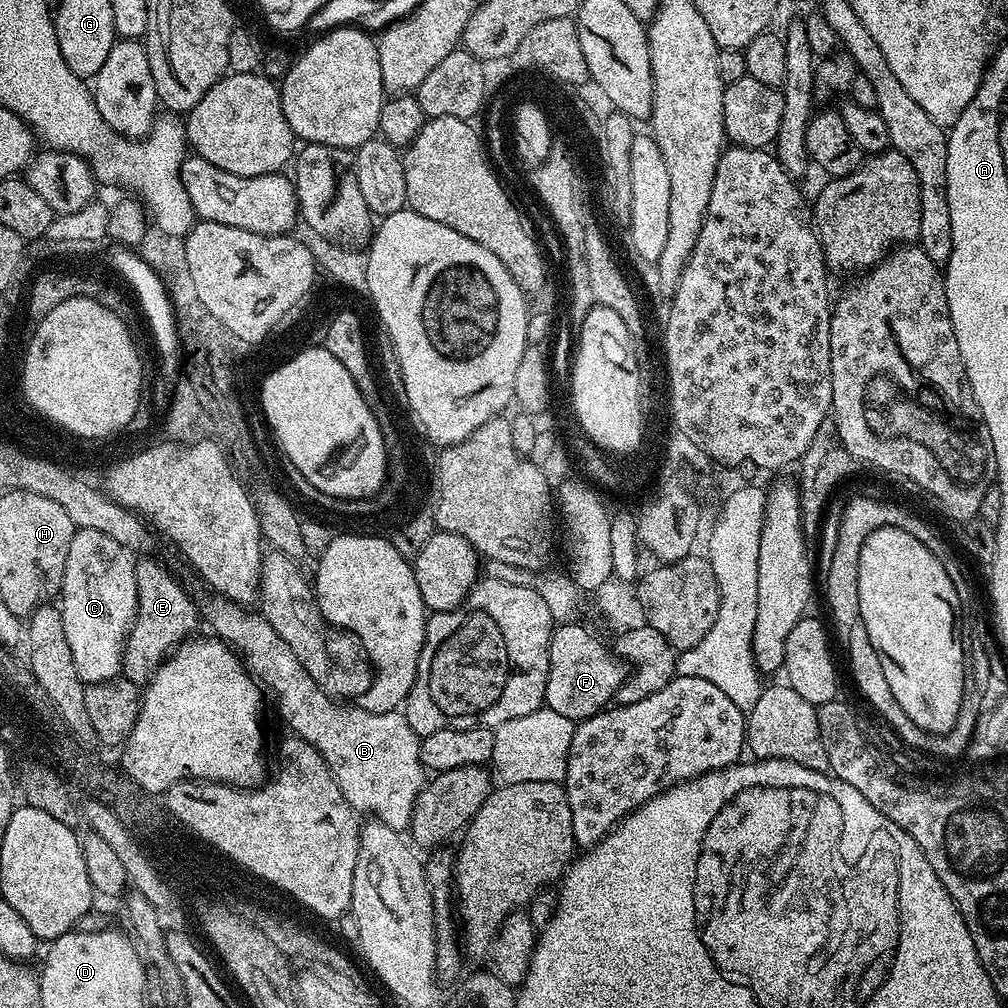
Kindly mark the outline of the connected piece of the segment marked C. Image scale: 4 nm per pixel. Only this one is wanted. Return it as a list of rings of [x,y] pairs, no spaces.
[[[77,528],[70,538],[70,554],[66,554],[58,607],[74,670],[85,685],[121,675],[124,642],[136,619],[137,606],[136,564],[128,549],[99,530]]]

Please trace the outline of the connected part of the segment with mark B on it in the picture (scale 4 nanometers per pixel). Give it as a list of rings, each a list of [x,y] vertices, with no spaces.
[[[208,594],[204,604],[202,600],[202,616],[208,619],[208,624],[213,633],[219,639],[229,643],[236,649],[242,657],[247,669],[256,677],[257,681],[269,693],[276,695],[276,708],[280,711],[280,716],[289,724],[291,731],[295,735],[301,736],[326,762],[328,769],[332,771],[332,776],[338,782],[346,802],[357,812],[364,812],[373,821],[385,824],[393,828],[398,833],[403,833],[412,823],[412,811],[416,805],[416,799],[420,797],[420,791],[426,783],[426,769],[424,763],[420,760],[420,742],[421,737],[417,736],[415,730],[410,726],[410,722],[404,717],[403,711],[394,712],[366,712],[357,710],[352,706],[345,706],[337,702],[333,697],[328,696],[306,674],[302,662],[278,638],[274,626],[264,620],[263,615],[247,613],[245,605],[235,604],[232,600],[227,600],[225,596],[219,594]]]

